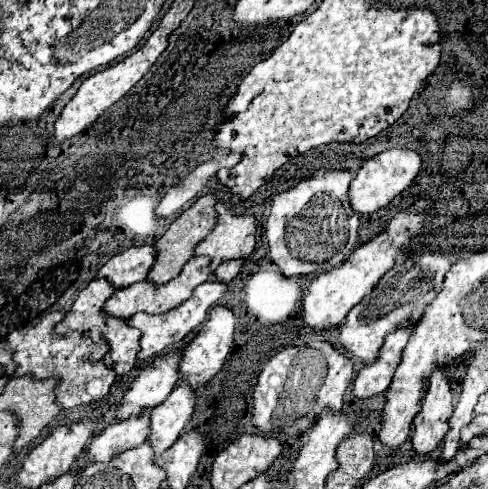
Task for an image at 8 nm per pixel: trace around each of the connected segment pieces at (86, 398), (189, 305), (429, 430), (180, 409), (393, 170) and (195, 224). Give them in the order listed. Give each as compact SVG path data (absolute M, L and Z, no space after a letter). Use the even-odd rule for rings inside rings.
M62 311L48 313L36 327L32 327L22 343L14 349L14 363L16 371L14 375L32 375L34 379L48 379L48 377L60 377L56 385L56 403L60 403L62 409L72 409L82 403L92 403L100 397L104 397L114 383L116 373L100 363L100 357L106 353L104 343L92 343L86 337L80 337L78 333L70 333L66 337L54 335L52 327L64 317ZM88 357L88 359L82 359Z
M206 281L204 285L198 285L194 291L192 291L192 297L188 301L184 301L184 305L164 313L164 315L148 315L148 313L136 313L134 317L128 319L128 325L136 327L142 337L140 337L140 355L138 359L148 359L148 357L154 357L158 353L162 353L164 349L168 349L170 345L176 345L180 343L192 329L196 329L200 323L204 323L204 315L206 311L216 305L220 301L220 297L224 295L226 291L226 285L224 283L216 283L216 281Z
M446 367L434 369L428 377L428 389L422 399L422 409L414 417L412 447L418 453L430 453L448 433L448 419L454 411L450 379Z
M176 385L174 391L168 395L168 399L162 405L156 405L152 413L152 433L150 443L156 451L156 457L166 451L188 427L192 413L198 405L200 391L188 389L188 385Z
M394 147L388 151L382 151L380 155L366 159L364 165L360 167L360 171L356 173L356 177L350 183L350 205L356 213L366 215L366 213L374 213L382 207L386 207L398 193L402 193L420 173L422 169L422 157L418 151L408 149L408 147Z
M204 195L204 197L200 197L200 199L198 199L190 209L186 209L186 211L168 227L168 231L154 243L156 261L154 261L152 269L148 271L146 281L154 283L154 285L156 285L156 283L160 285L160 283L168 283L170 279L174 279L174 277L180 273L182 265L192 257L196 243L202 241L202 239L210 233L210 229L214 227L214 223L216 223L216 211L214 211L216 201L214 201L214 199L216 199L214 195Z

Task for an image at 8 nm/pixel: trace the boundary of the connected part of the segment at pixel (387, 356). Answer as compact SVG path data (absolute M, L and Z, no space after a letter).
M404 325L392 333L388 333L388 337L384 339L384 345L378 353L378 359L372 365L366 365L354 381L354 395L358 399L366 399L372 397L376 393L384 393L390 387L392 375L402 359L402 349L408 341L408 337L412 335L414 325Z

